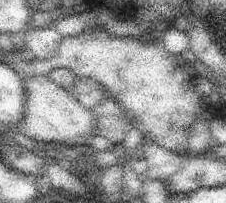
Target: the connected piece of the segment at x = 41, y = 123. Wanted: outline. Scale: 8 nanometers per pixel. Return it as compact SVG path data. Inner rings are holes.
M48 76L22 77L26 87L26 115L16 131L34 139L39 143L66 142L70 147L88 146L91 139L96 136L94 127L98 127L98 119L86 107L82 107L74 98L71 91L58 87Z

